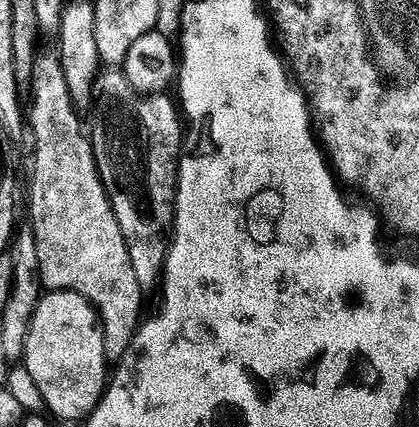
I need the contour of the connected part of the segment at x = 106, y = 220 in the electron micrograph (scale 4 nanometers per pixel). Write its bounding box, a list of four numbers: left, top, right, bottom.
[26,49,142,360]

